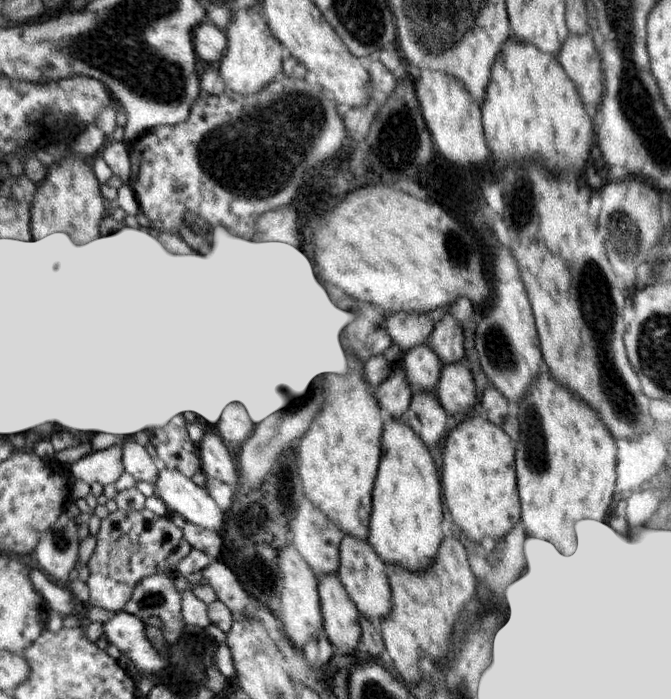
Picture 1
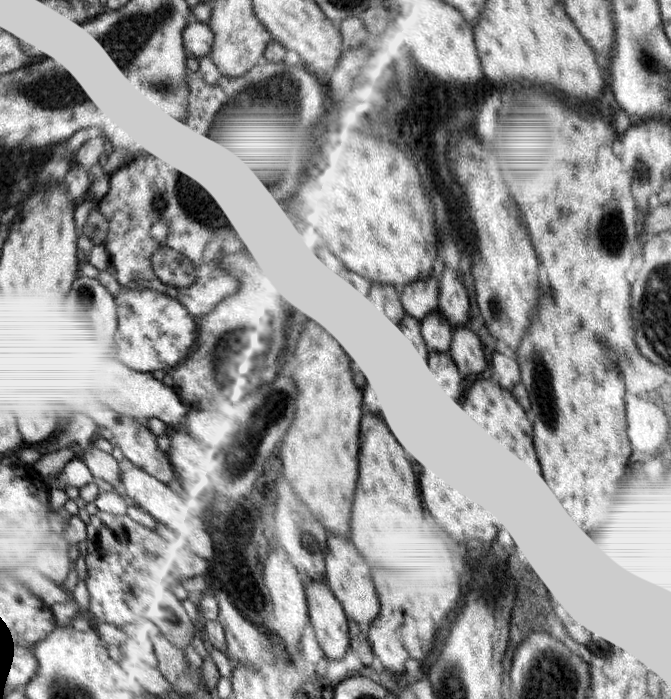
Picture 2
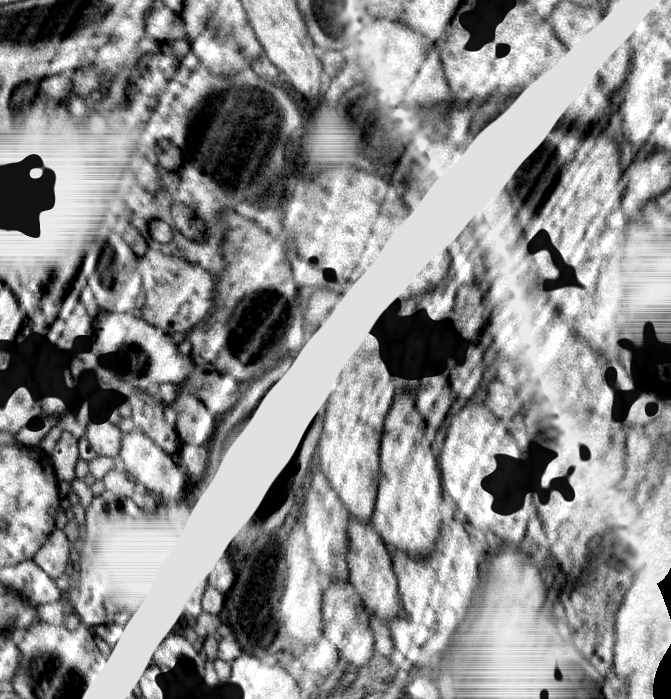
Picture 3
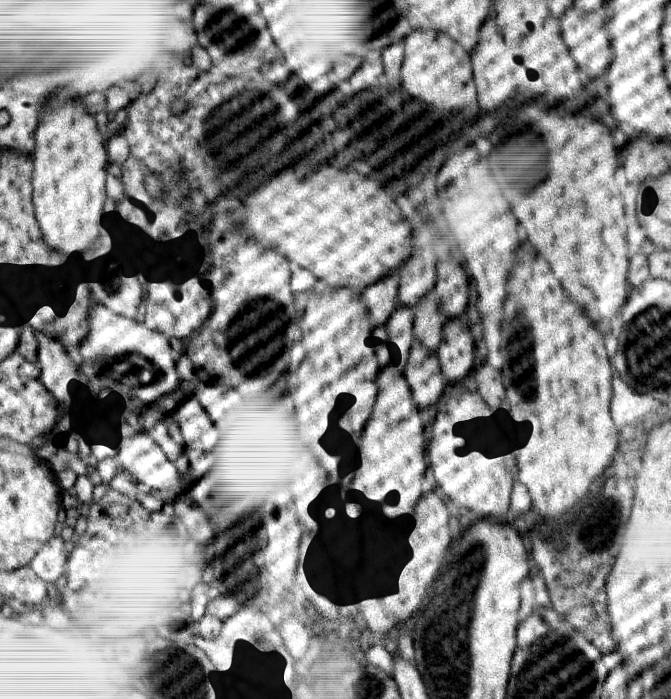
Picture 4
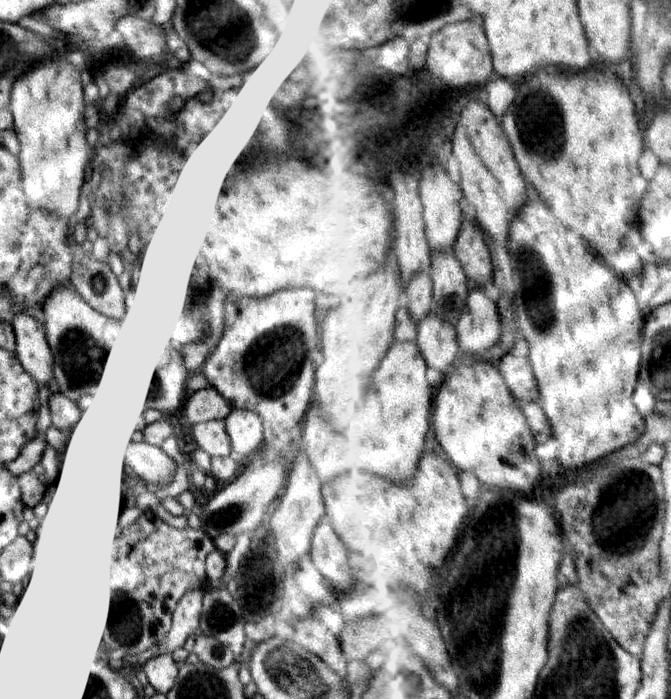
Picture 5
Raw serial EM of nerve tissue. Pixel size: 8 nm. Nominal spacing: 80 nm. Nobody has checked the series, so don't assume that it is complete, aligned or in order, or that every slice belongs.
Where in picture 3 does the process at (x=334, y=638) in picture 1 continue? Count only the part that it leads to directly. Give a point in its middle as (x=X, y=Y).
(x=346, y=621)

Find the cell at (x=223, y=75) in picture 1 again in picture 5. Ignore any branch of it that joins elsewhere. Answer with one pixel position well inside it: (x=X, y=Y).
(x=217, y=22)

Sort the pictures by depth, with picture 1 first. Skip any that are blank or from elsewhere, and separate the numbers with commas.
1, 2, 3, 4, 5

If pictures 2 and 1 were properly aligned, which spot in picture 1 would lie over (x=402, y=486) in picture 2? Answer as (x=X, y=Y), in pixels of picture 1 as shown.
(x=420, y=470)

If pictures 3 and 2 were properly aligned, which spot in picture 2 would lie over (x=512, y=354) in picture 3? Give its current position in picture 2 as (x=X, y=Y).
(x=504, y=325)

